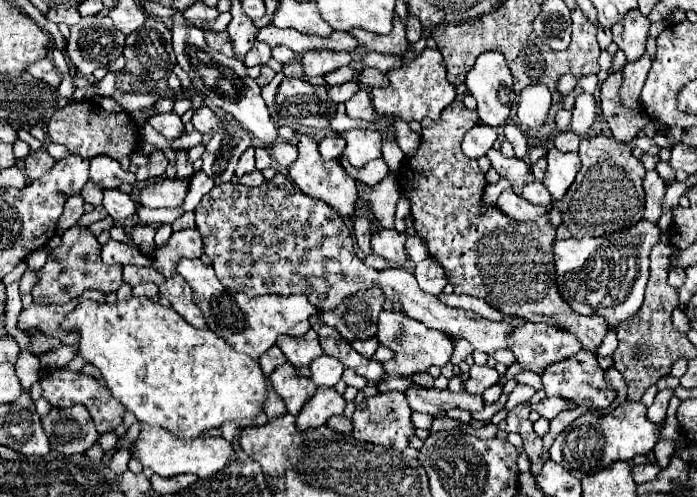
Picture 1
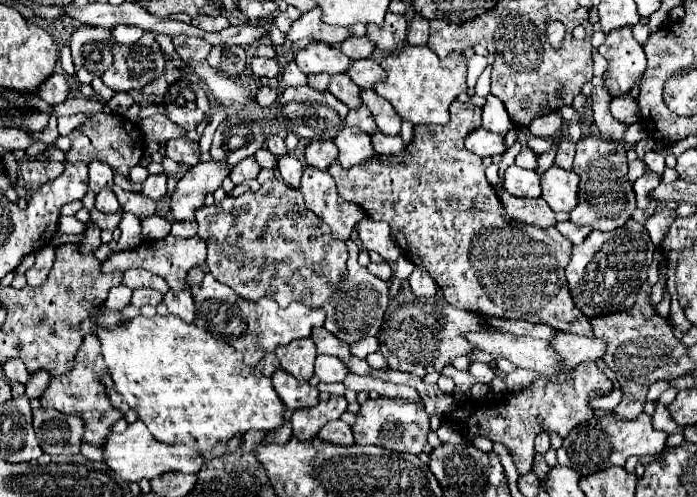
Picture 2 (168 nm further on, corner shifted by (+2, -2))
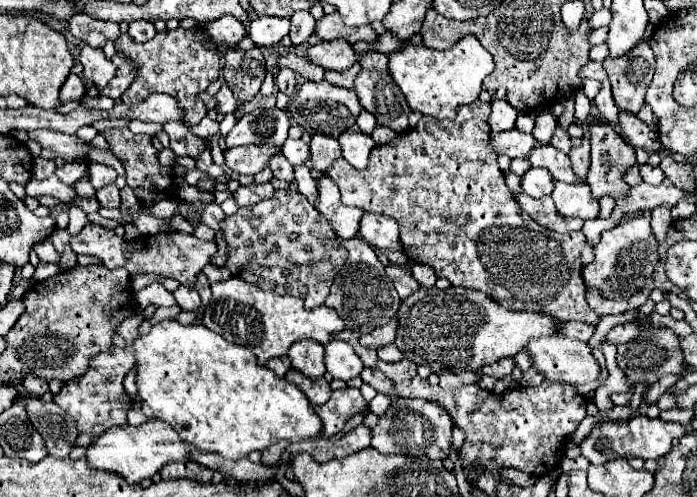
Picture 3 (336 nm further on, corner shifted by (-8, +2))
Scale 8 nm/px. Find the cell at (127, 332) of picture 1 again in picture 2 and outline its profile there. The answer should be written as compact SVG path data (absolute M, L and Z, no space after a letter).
M137 316L123 326L97 328L103 346L105 364L109 366L115 390L139 414L149 432L165 444L187 444L195 452L207 452L221 442L249 430L273 432L283 426L285 404L275 392L271 378L265 378L259 368L245 366L241 352L233 346L209 336L195 324L187 324L177 316Z

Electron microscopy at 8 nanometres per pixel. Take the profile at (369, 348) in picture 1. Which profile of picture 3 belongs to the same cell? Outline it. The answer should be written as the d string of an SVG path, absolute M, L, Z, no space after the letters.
M389 320L385 326L381 328L375 328L371 334L365 334L361 336L361 346L365 348L381 348L381 346L387 346L395 340L395 330L397 330L397 320Z

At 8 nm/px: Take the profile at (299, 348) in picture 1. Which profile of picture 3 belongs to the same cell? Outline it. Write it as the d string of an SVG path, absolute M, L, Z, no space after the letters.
M311 340L295 342L295 346L291 346L287 356L291 358L295 370L303 372L313 380L323 378L325 364L323 364L323 346L319 346L319 342L311 342Z

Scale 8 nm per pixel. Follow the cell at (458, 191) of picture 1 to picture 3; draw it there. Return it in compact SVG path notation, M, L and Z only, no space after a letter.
M475 100L459 106L455 120L423 116L417 128L403 132L389 144L375 146L365 170L355 170L345 158L337 158L327 170L327 176L339 186L345 206L357 206L365 212L385 214L397 220L407 258L431 266L437 278L447 278L459 288L491 294L491 298L495 298L499 306L507 306L507 310L539 310L543 314L555 314L561 322L577 320L597 326L599 316L587 306L587 288L581 278L581 250L585 246L583 232L557 234L539 226L519 208L497 166L497 154L489 148L489 112L489 102Z

